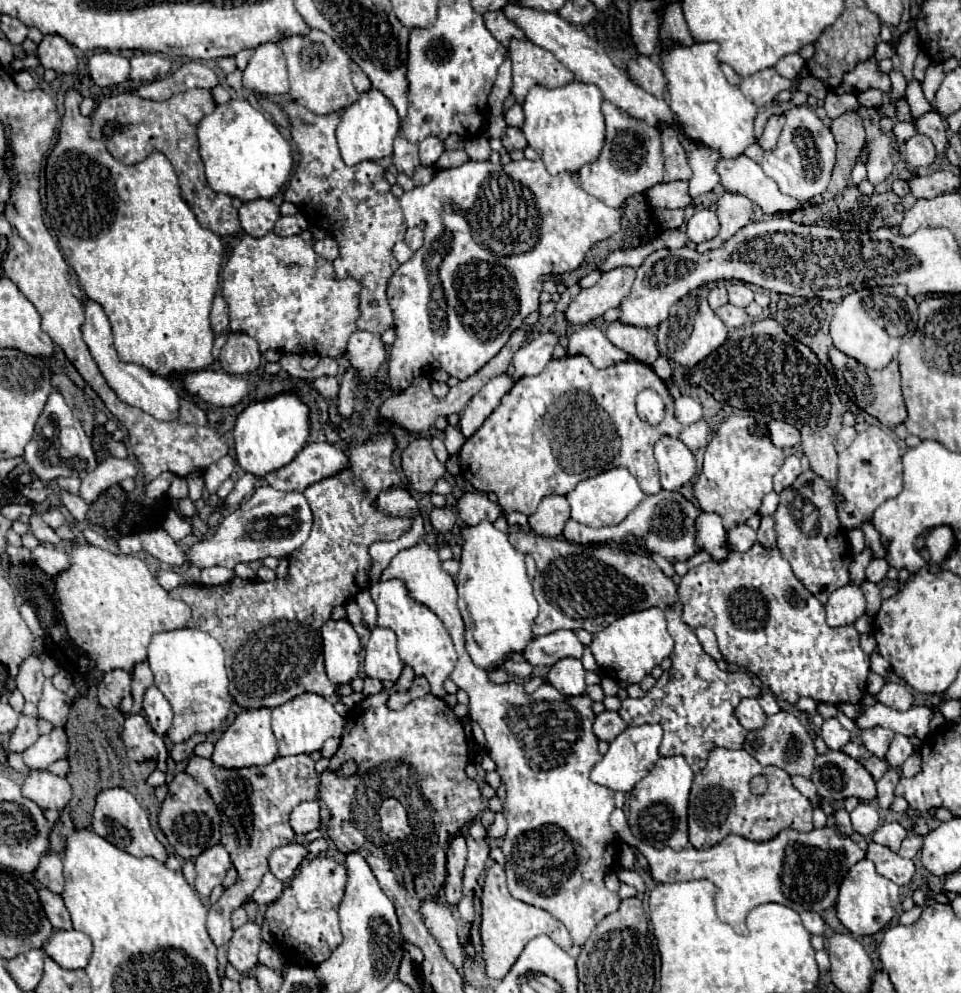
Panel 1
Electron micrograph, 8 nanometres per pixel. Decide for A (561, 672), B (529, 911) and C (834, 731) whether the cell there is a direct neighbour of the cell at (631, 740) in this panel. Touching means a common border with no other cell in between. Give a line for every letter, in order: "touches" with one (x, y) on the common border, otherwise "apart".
A: apart
B: apart
C: apart

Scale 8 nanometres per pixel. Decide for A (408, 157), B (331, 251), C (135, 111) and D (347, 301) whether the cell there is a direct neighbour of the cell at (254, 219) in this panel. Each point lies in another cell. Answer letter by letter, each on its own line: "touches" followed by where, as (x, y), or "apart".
A: apart
B: apart
C: touches (239, 221)
D: touches (257, 237)

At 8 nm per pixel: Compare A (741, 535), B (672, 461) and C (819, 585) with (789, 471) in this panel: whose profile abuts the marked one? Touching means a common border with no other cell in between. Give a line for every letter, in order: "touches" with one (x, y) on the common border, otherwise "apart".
A: apart
B: apart
C: touches (792, 483)

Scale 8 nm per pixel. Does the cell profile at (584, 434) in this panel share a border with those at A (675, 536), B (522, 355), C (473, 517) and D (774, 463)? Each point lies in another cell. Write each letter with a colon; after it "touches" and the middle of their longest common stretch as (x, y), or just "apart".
A: touches (654, 493)
B: touches (536, 374)
C: touches (500, 508)
D: touches (707, 443)

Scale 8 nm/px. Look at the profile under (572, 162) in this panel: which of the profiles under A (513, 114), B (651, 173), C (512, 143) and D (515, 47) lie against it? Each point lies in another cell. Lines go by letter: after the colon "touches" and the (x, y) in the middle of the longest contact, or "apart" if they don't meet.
A: touches (524, 116)
B: touches (604, 140)
C: touches (524, 137)
D: touches (546, 87)

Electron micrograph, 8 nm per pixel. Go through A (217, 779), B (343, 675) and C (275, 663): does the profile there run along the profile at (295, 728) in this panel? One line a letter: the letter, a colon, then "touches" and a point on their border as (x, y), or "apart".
A: touches (298, 753)
B: apart
C: touches (303, 693)

